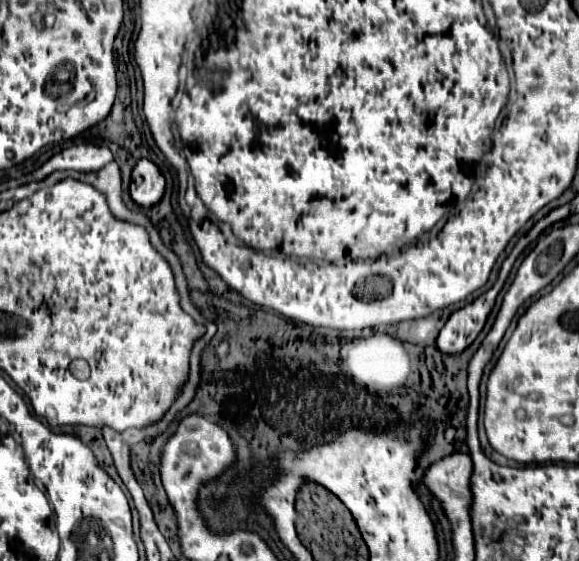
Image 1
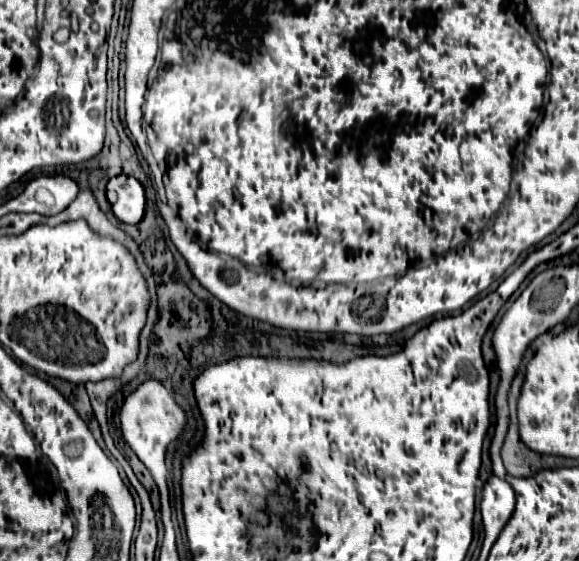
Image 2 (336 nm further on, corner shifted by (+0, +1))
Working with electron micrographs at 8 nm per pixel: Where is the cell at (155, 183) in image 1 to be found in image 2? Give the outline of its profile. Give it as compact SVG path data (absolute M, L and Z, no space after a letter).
M115 176L107 184L113 214L125 224L137 224L145 212L145 192L135 176Z

